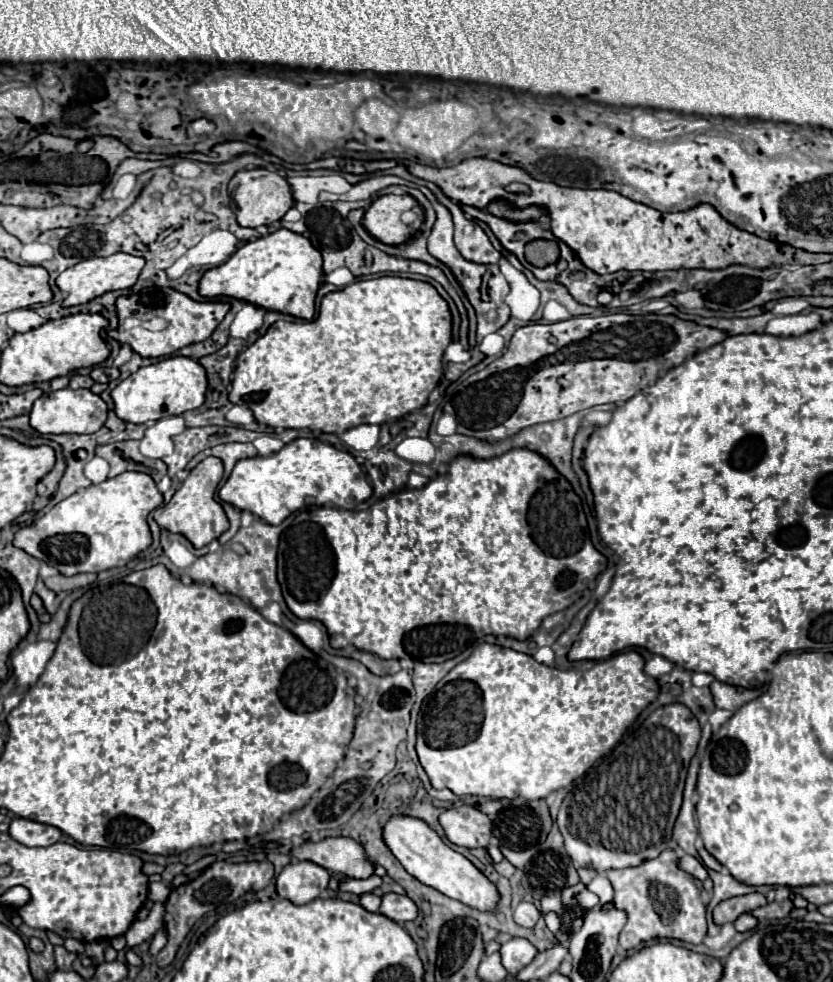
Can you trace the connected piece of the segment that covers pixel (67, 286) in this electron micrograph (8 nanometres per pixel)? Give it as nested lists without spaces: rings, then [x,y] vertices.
[[[114,253],[110,257],[90,257],[90,259],[80,261],[74,267],[68,267],[66,271],[62,271],[56,279],[56,285],[66,293],[64,307],[82,305],[108,291],[132,287],[138,281],[142,267],[144,267],[144,259],[136,257],[136,255],[128,255],[128,253]]]

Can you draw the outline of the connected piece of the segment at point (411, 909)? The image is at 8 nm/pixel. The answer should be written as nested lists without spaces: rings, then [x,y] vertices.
[[[386,893],[386,895],[382,895],[380,913],[386,915],[388,919],[396,921],[396,923],[404,923],[404,921],[412,921],[412,919],[416,919],[416,915],[418,915],[418,907],[414,905],[414,901],[412,901],[408,895]]]

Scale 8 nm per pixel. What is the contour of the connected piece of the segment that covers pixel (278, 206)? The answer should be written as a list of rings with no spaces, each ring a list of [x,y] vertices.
[[[250,169],[250,171],[238,171],[232,179],[230,179],[230,195],[234,199],[234,205],[236,205],[236,217],[238,217],[238,223],[242,227],[260,227],[260,225],[270,225],[278,219],[284,217],[284,213],[294,205],[294,197],[292,197],[292,191],[290,191],[290,185],[288,181],[274,173],[274,171],[268,171],[268,169]]]

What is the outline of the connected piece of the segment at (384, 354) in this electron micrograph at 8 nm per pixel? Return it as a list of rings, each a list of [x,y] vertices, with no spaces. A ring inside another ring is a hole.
[[[390,275],[362,279],[324,295],[316,319],[276,321],[270,325],[262,337],[238,355],[228,399],[236,405],[250,407],[258,423],[274,429],[312,429],[340,435],[362,423],[382,425],[428,403],[430,393],[438,387],[444,373],[442,355],[450,341],[450,307],[434,285]]]

